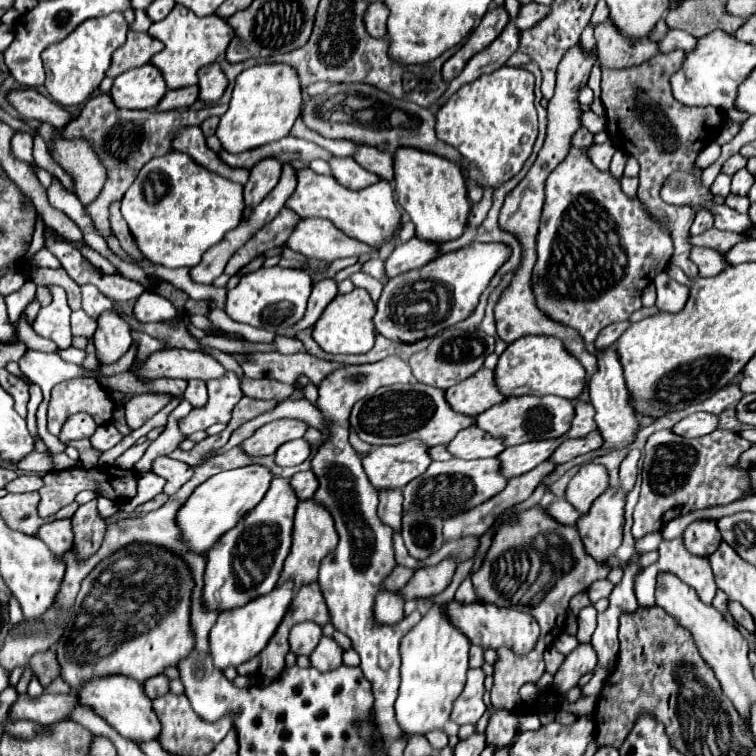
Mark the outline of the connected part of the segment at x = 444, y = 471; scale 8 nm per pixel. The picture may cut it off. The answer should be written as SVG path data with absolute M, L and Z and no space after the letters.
M452 458L448 462L432 462L422 476L414 478L402 488L404 510L416 510L420 514L448 520L454 518L456 514L464 514L464 510L480 506L480 502L486 502L488 498L492 498L492 494L504 490L506 482L508 480L498 470L496 458L484 458L484 460Z

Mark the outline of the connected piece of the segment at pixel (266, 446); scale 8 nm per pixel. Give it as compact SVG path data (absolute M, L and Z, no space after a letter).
M282 418L282 420L270 422L270 424L264 424L262 428L258 428L256 434L252 434L250 438L246 438L240 444L240 448L252 458L254 456L272 456L284 442L302 438L306 428L308 426L302 420Z

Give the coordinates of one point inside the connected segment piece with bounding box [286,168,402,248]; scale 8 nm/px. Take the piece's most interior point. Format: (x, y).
(370, 215)

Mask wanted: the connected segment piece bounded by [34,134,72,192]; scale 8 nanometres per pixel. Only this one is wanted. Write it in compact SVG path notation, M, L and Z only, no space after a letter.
M34 136L34 160L36 160L36 164L40 166L40 168L44 168L44 170L48 170L50 174L56 174L60 180L62 180L62 184L72 192L72 180L62 172L62 168L54 162L54 158L50 156L50 152L48 152L48 148L46 148L46 144L44 144L44 140L42 140L42 136Z

